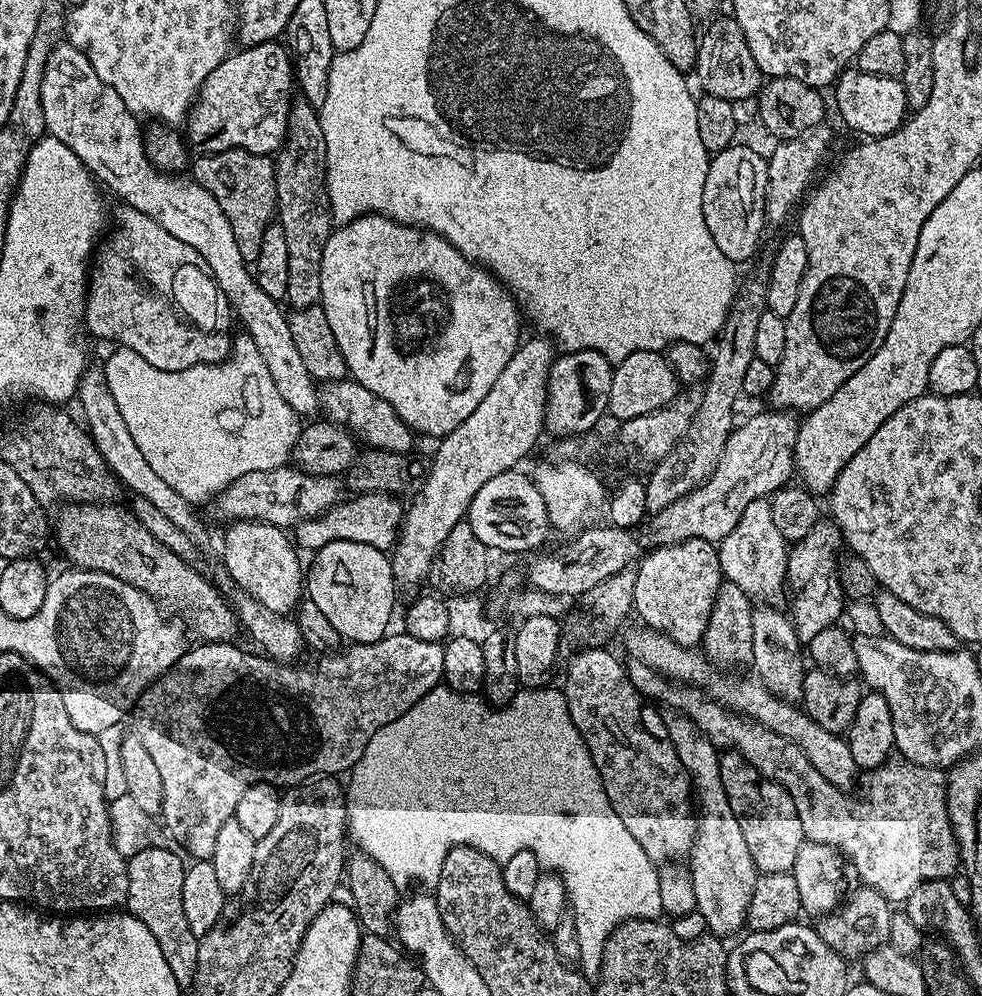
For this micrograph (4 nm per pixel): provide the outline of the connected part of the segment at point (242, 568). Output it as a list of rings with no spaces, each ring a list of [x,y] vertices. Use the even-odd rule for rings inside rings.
[[[237,520],[225,528],[228,529],[224,532],[224,568],[237,584],[235,587],[258,598],[266,610],[291,613],[305,595],[306,572],[303,567],[300,569],[301,553],[289,533],[283,528],[249,520]]]

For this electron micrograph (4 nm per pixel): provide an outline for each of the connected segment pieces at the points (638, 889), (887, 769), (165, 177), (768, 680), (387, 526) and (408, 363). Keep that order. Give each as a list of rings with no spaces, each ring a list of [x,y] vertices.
[[[438,686],[430,690],[402,718],[382,726],[370,738],[366,750],[355,768],[351,769],[352,781],[346,784],[346,803],[348,806],[348,828],[350,836],[356,839],[356,844],[363,855],[369,856],[397,885],[404,884],[428,884],[435,885],[440,871],[444,865],[446,854],[452,848],[465,844],[470,848],[477,848],[484,852],[491,860],[503,862],[512,855],[518,854],[518,850],[530,850],[534,858],[538,858],[541,869],[562,878],[564,889],[568,891],[568,904],[570,914],[576,923],[578,930],[578,950],[580,958],[579,967],[585,976],[596,978],[600,975],[602,961],[604,959],[604,947],[610,938],[610,934],[619,924],[625,924],[627,920],[654,920],[662,913],[662,898],[658,895],[658,868],[650,858],[646,858],[646,850],[638,846],[638,841],[622,826],[622,818],[614,814],[614,806],[610,806],[610,798],[606,798],[606,790],[602,786],[602,778],[592,761],[592,755],[588,752],[586,742],[582,734],[578,734],[578,728],[570,718],[568,703],[563,691],[559,687],[529,688],[517,692],[516,697],[503,707],[489,704],[487,700],[476,694],[461,694],[453,688]]]
[[[639,662],[627,665],[628,677],[636,687],[641,697],[653,696],[656,700],[665,700],[669,709],[675,710],[679,715],[687,716],[694,722],[694,726],[717,750],[727,750],[742,754],[750,766],[754,766],[766,778],[778,782],[794,798],[794,807],[798,809],[798,818],[802,818],[802,830],[805,840],[813,840],[825,844],[827,848],[837,848],[845,861],[856,871],[856,876],[861,885],[866,888],[878,890],[882,898],[886,898],[893,906],[903,905],[922,886],[931,880],[948,880],[952,875],[957,875],[960,864],[960,847],[952,833],[952,823],[948,817],[948,785],[946,776],[939,768],[918,766],[907,760],[905,756],[893,754],[882,766],[871,769],[868,780],[868,789],[864,797],[851,796],[851,791],[834,786],[810,766],[806,754],[794,742],[782,738],[782,734],[774,734],[766,726],[762,726],[749,716],[741,716],[739,712],[731,712],[727,706],[713,700],[707,692],[673,682],[660,673],[655,672],[650,666]]]
[[[70,43],[57,44],[48,56],[42,82],[42,112],[47,135],[58,138],[58,142],[66,142],[66,146],[70,146],[74,154],[78,154],[80,161],[88,167],[88,171],[105,189],[108,187],[114,195],[124,200],[122,202],[127,207],[142,210],[142,214],[154,218],[154,222],[158,222],[162,230],[174,234],[178,242],[186,242],[186,246],[194,246],[194,250],[202,254],[204,267],[215,278],[217,286],[220,287],[220,293],[228,299],[228,305],[232,307],[235,319],[239,323],[241,320],[244,323],[243,331],[250,338],[254,338],[254,346],[258,346],[258,350],[261,351],[262,358],[270,369],[270,378],[274,378],[274,386],[278,386],[278,394],[282,394],[282,398],[290,402],[297,416],[311,417],[313,415],[311,412],[317,411],[318,408],[317,381],[312,379],[310,370],[306,370],[297,348],[294,347],[294,337],[290,334],[288,316],[280,309],[281,301],[270,298],[270,294],[266,294],[266,290],[258,286],[249,261],[244,260],[242,253],[238,251],[238,242],[234,238],[230,221],[226,219],[226,214],[222,214],[222,206],[214,202],[214,194],[210,194],[210,190],[206,190],[191,178],[162,172],[152,165],[150,158],[144,153],[141,121],[133,116],[126,102],[118,98],[115,90],[106,86],[106,82],[102,82],[102,78],[98,77],[90,60]]]
[[[771,604],[753,607],[750,626],[754,629],[754,639],[750,642],[750,668],[756,679],[761,680],[766,690],[770,690],[779,700],[800,702],[804,698],[806,656],[802,651],[802,642],[796,637],[796,628],[789,613],[779,612],[780,610]]]
[[[365,492],[341,499],[328,512],[303,520],[294,529],[294,540],[301,549],[315,550],[335,540],[342,542],[362,542],[378,550],[388,552],[395,545],[402,523],[402,504],[397,497],[382,492]]]
[[[369,214],[359,216],[349,224],[341,224],[333,231],[332,237],[326,242],[326,250],[322,250],[322,294],[320,295],[320,307],[324,309],[326,319],[330,322],[330,330],[334,330],[334,339],[338,342],[338,350],[342,350],[342,358],[346,358],[348,376],[356,380],[366,390],[378,394],[378,398],[386,398],[390,406],[406,422],[406,426],[412,428],[413,433],[424,436],[436,436],[442,438],[450,434],[470,414],[474,414],[478,402],[486,398],[490,386],[498,382],[498,374],[506,362],[516,353],[522,343],[520,336],[520,324],[522,325],[522,312],[518,307],[512,293],[496,279],[487,268],[482,268],[472,260],[467,260],[446,238],[442,238],[437,232],[430,232],[427,228],[417,228],[410,224],[399,224],[391,220],[389,216]]]

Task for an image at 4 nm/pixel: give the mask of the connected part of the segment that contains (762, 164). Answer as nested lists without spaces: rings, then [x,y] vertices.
[[[732,143],[709,159],[702,192],[706,226],[714,237],[718,250],[722,250],[722,254],[726,254],[726,258],[730,258],[737,266],[743,265],[743,260],[748,260],[755,254],[756,247],[764,236],[764,203],[768,181],[767,159],[740,143]]]

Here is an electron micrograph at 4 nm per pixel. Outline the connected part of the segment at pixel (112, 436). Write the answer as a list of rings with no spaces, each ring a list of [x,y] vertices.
[[[89,366],[84,369],[84,377],[81,378],[78,389],[79,400],[80,408],[84,411],[85,418],[88,419],[86,431],[98,446],[102,458],[106,458],[106,462],[120,480],[121,485],[125,489],[130,488],[129,491],[132,494],[146,498],[151,505],[155,505],[155,508],[159,509],[163,516],[170,518],[170,521],[174,522],[178,529],[184,530],[196,543],[204,546],[208,540],[208,532],[204,529],[199,514],[196,513],[199,511],[194,510],[193,505],[189,504],[186,498],[182,498],[182,494],[178,494],[178,490],[173,490],[168,483],[162,482],[162,478],[158,478],[158,474],[154,474],[150,462],[146,462],[142,450],[138,450],[138,446],[130,434],[130,429],[127,428],[126,422],[118,410],[118,402],[114,402],[114,394],[110,394],[110,386],[104,376],[103,367]]]

